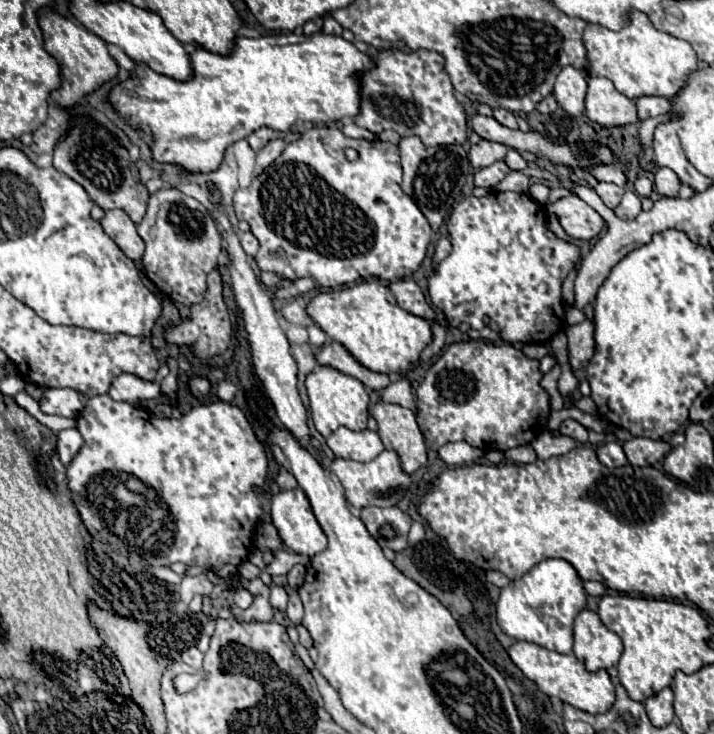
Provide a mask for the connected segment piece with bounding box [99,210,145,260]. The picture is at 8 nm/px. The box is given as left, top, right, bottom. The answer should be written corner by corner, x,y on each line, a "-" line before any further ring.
107,210
99,224
103,226
105,234
125,252
127,258
139,260
143,256
145,244
137,234
135,224
123,210

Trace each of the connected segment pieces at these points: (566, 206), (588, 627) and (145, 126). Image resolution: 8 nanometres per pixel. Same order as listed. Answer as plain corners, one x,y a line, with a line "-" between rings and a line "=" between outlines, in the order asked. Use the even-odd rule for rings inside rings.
575,194
559,198
557,202
545,206
545,210
557,216
559,224
573,240
591,240
603,228
603,218
=
591,610
579,612
573,630
575,630
573,652
589,672
617,666
623,652
623,642
615,632
603,626
597,612
=
317,32
317,34
311,34
311,36
303,36
303,34
269,34
269,36
259,36
259,38
243,38
243,36
237,36
235,38
235,44
233,44
233,50
229,54
215,54
215,52
209,52
201,46
195,48
195,52
191,52
191,66
193,66
193,76
185,82
177,82
169,76
163,76
163,74
157,74
153,72
147,64
135,64
133,68
133,76
119,82
115,88
111,88
111,92
107,94
107,102
115,108
115,112
135,130
149,130
149,134
153,136
153,142
149,144
149,150
153,154
153,160
155,162
161,162
161,164
177,164
181,166
183,170
187,172
193,172
193,174
199,174
199,172
213,172
217,170
217,166
221,166
223,162
223,154
227,150
227,146
231,146
233,142
237,140
243,140
247,138
251,132
259,130
261,126
269,126
273,130
279,130
279,132
287,132
293,122
299,118
299,120
305,120
305,122
335,122
335,120
341,120
343,116
349,116
353,118
357,112
359,112
359,72
365,70
365,68
371,68
371,58
357,50
351,42
347,42
345,38
341,36
327,36
323,32

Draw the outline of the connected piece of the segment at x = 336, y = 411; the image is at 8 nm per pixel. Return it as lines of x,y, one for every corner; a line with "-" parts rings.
323,366
317,372
311,372
305,378
305,388
309,396
309,408
311,408
311,418
321,436
329,436
335,432
339,426
345,426
349,430
365,430
367,428
367,408
369,408
369,394
365,386
353,378
347,376
335,368

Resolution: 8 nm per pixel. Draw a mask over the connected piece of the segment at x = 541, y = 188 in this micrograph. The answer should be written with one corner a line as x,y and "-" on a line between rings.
533,184
529,187
529,194
533,200
537,200
541,206
547,202
549,197
550,188
543,184

